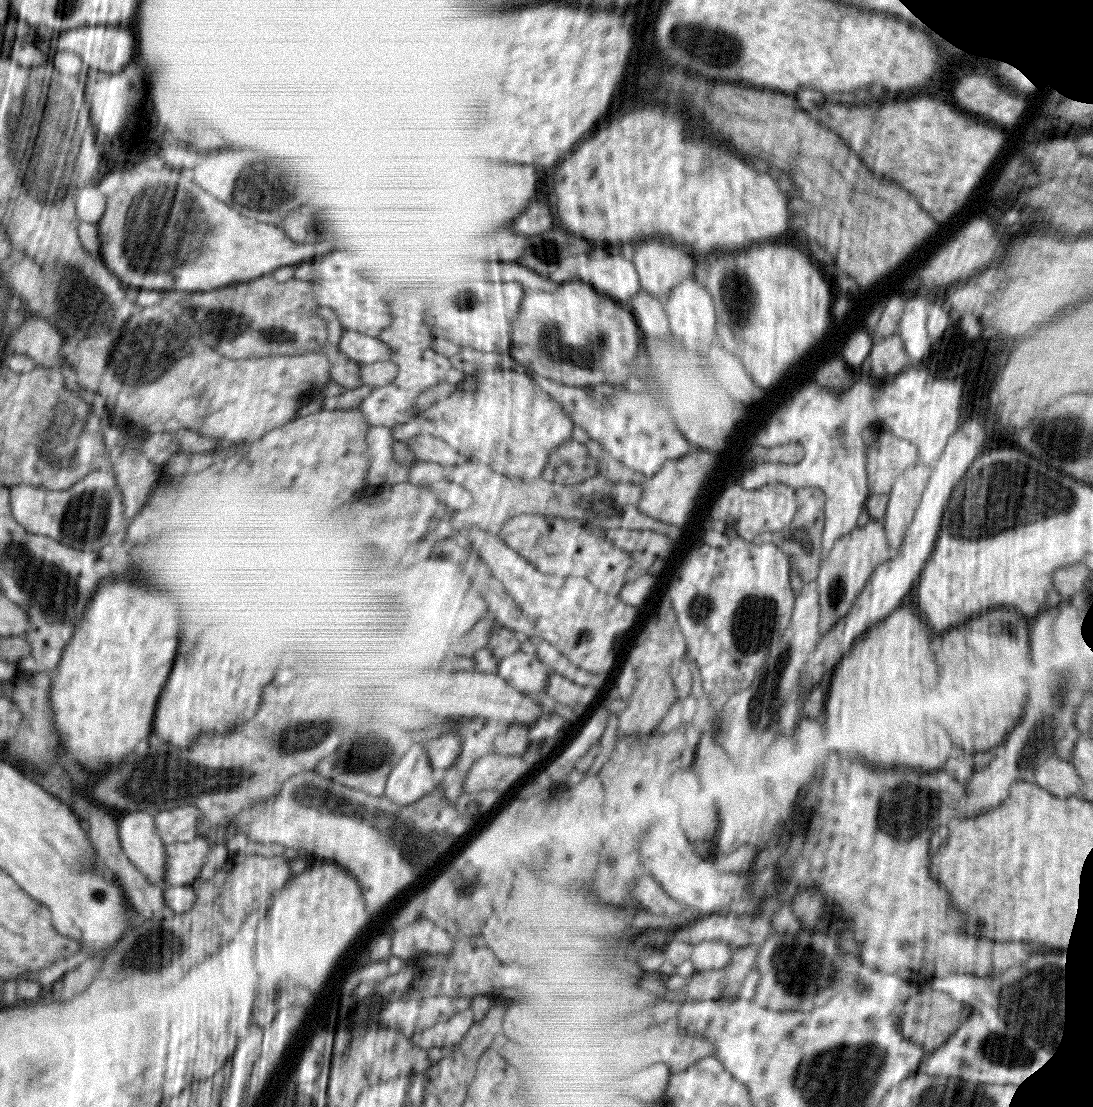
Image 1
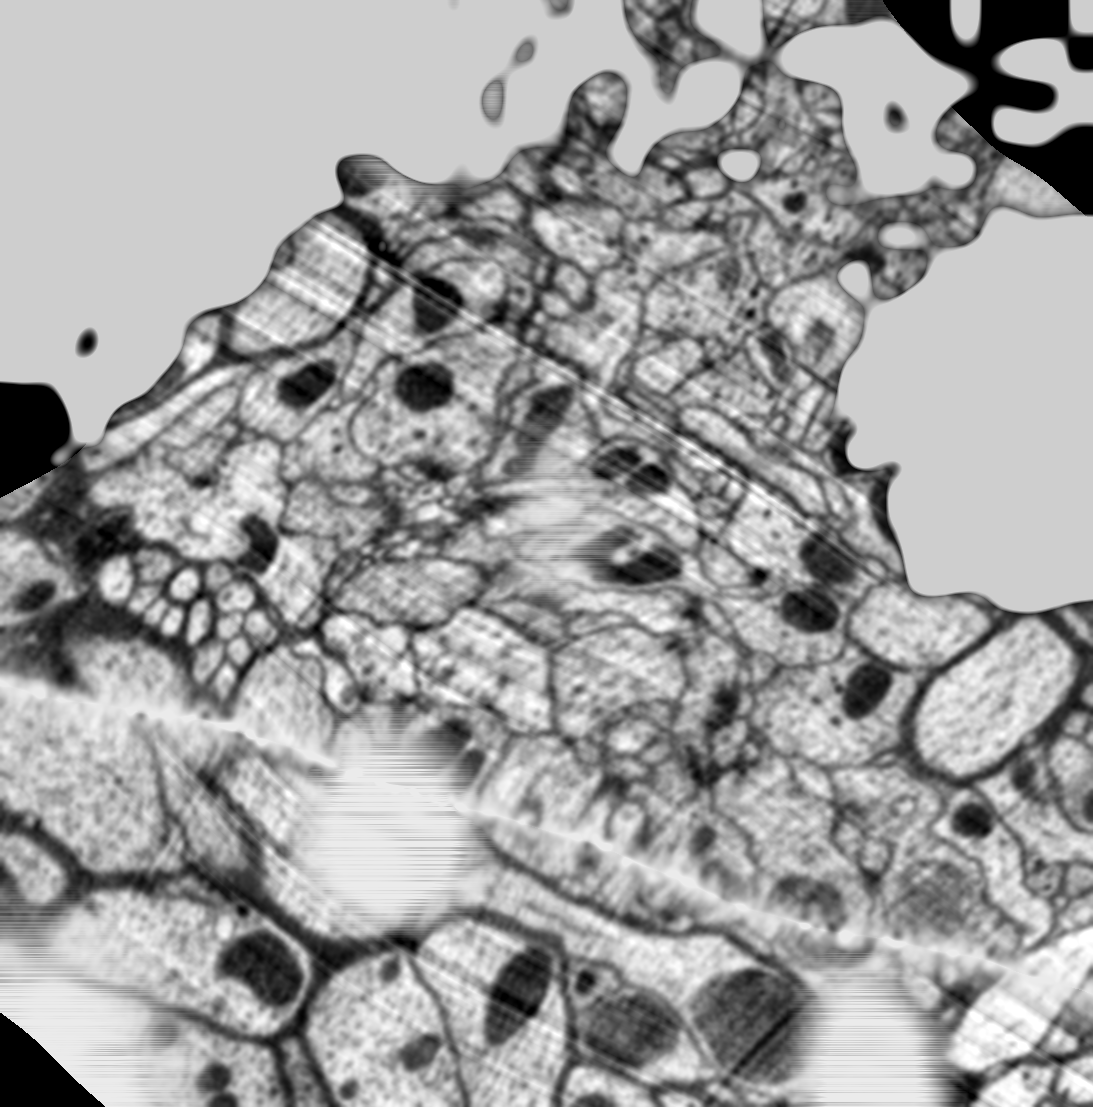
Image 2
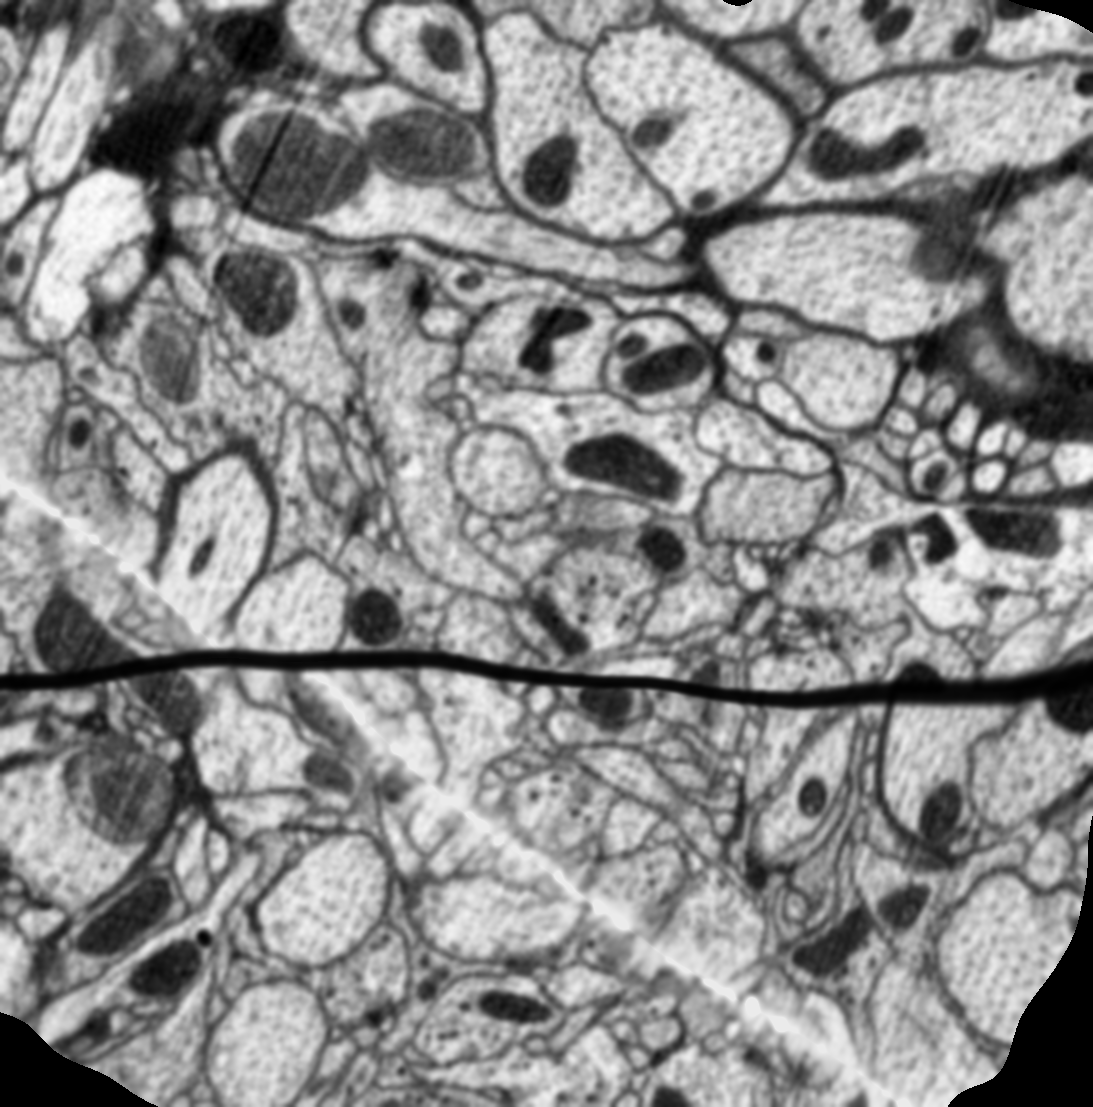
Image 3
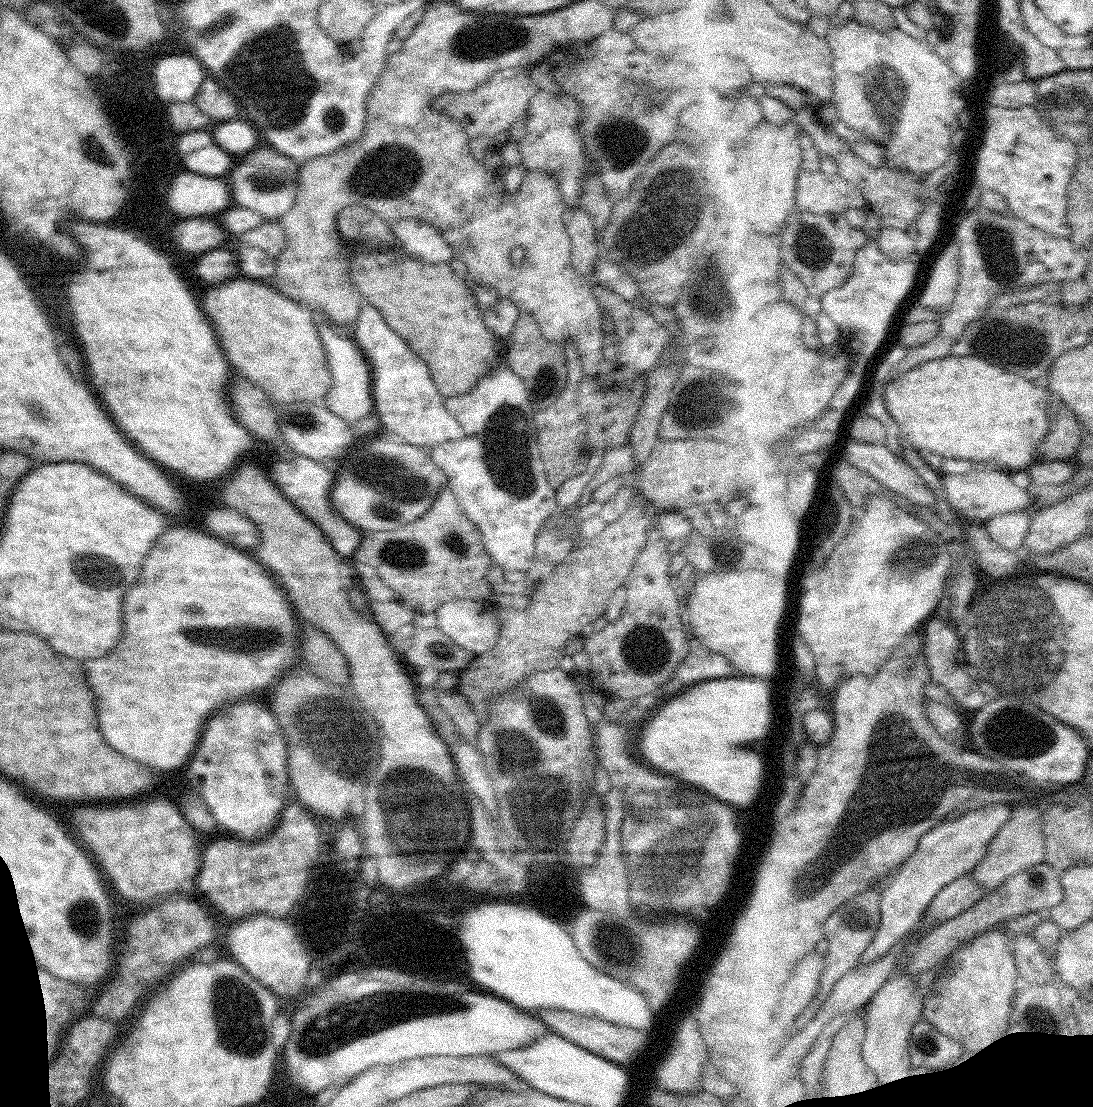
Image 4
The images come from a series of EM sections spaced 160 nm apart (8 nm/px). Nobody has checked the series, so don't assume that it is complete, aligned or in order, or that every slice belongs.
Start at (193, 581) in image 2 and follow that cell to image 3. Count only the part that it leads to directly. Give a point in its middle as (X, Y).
(987, 478)

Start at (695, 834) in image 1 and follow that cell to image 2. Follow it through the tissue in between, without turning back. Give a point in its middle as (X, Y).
(571, 282)

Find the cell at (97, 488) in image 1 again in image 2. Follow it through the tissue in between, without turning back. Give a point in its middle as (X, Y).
(969, 822)

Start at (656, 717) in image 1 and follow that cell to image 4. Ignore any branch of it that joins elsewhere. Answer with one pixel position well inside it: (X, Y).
(662, 228)

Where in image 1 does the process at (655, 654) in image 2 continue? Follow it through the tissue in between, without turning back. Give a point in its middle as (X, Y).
(497, 427)

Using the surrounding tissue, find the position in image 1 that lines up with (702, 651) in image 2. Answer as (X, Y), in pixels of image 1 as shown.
(445, 455)

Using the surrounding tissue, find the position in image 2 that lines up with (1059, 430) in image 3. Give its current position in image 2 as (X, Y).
(105, 628)

